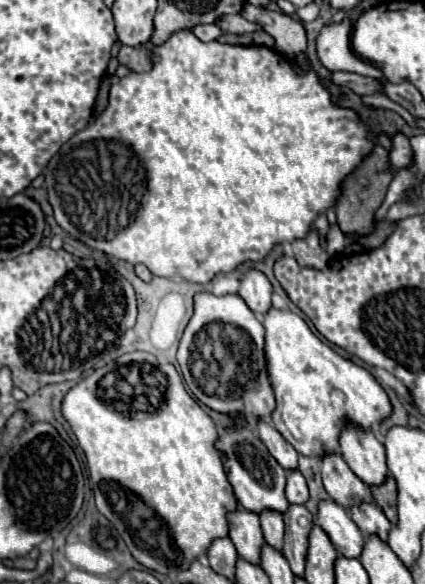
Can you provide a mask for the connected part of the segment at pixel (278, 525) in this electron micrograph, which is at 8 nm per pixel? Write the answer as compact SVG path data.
M264 509L260 513L260 523L262 523L262 531L264 531L266 543L276 547L278 551L282 551L282 545L284 545L284 521L282 521L282 513L278 513L274 509Z

